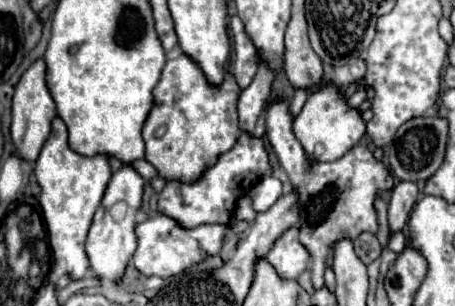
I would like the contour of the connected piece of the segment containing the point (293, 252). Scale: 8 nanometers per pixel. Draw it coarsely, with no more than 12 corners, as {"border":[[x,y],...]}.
{"border":[[289,227],[267,253],[281,277],[297,279],[309,263],[299,227]]}

